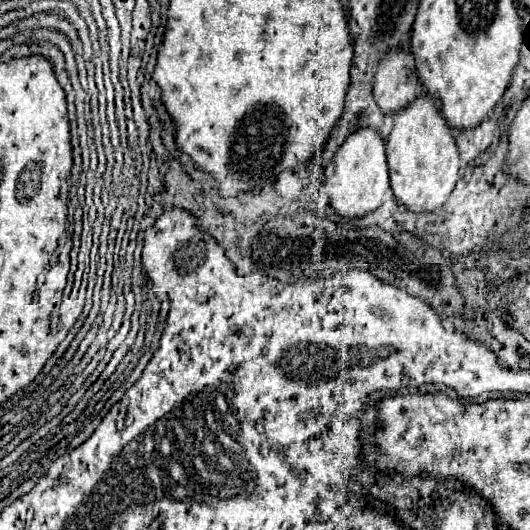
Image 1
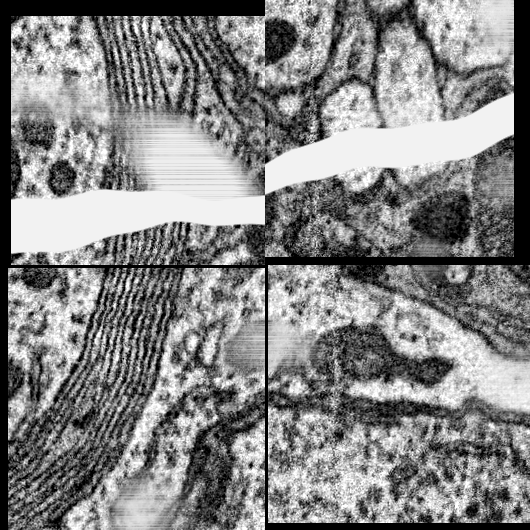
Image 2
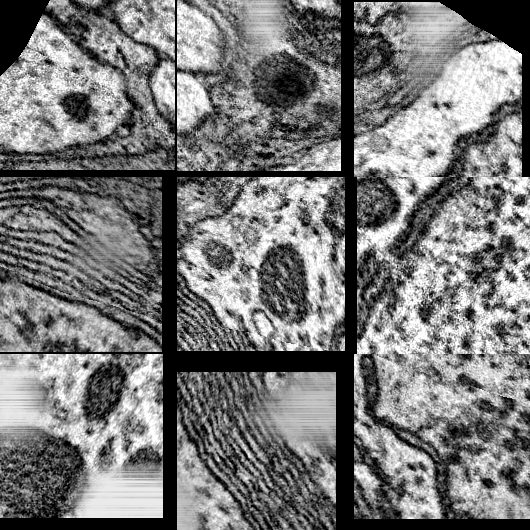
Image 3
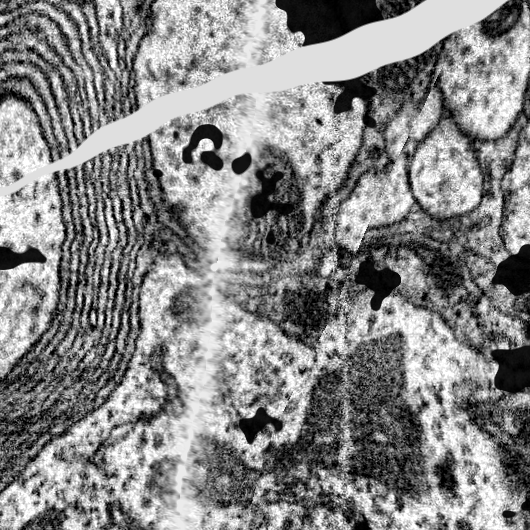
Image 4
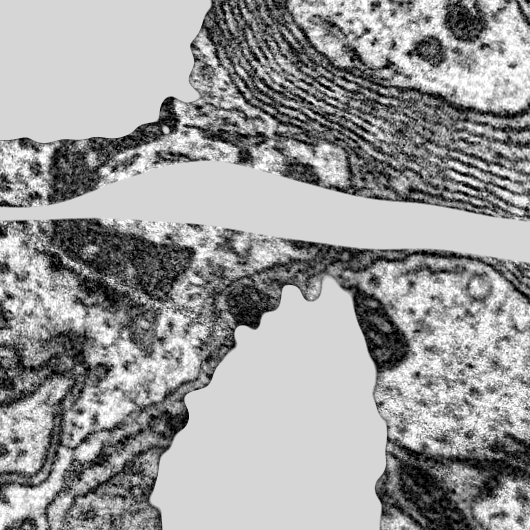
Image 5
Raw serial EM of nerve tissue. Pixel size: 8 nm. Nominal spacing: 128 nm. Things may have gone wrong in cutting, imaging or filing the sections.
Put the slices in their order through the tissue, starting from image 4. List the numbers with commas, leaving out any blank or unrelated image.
4, 5, 1, 2, 3

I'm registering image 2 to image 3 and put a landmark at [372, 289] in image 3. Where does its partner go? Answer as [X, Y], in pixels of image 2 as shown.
[306, 399]

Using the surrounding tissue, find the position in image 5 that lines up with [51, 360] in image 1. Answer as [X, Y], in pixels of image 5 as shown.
[271, 11]

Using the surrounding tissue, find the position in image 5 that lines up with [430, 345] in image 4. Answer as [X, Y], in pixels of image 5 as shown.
[125, 384]

